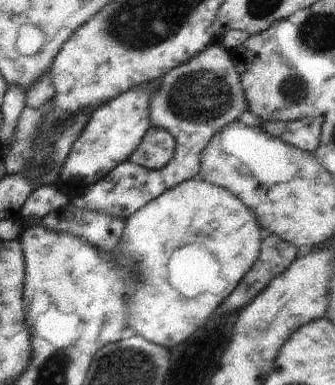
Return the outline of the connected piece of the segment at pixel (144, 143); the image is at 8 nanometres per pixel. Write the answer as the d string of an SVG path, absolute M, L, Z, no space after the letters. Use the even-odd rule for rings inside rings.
M152 126L128 160L150 171L160 170L172 160L174 152L174 138L162 128Z

